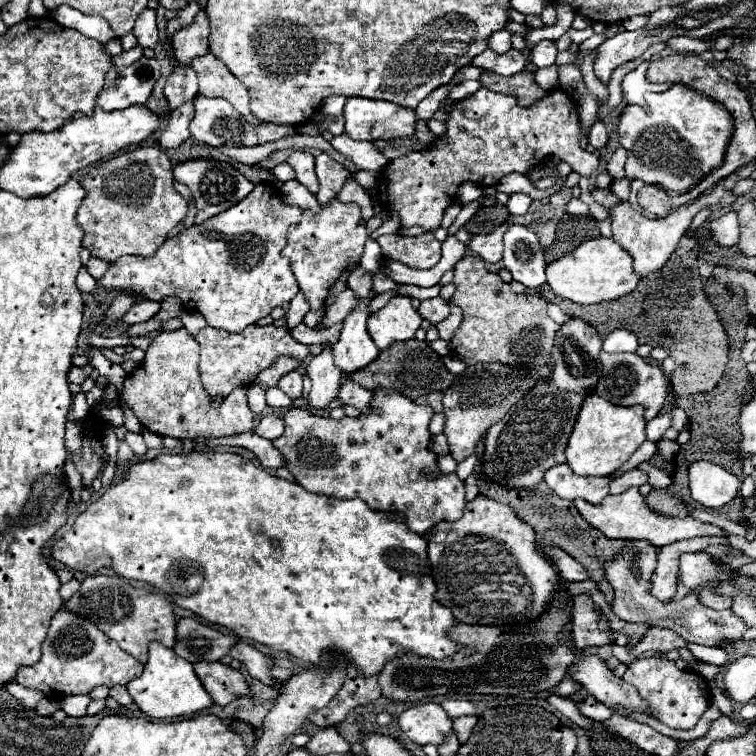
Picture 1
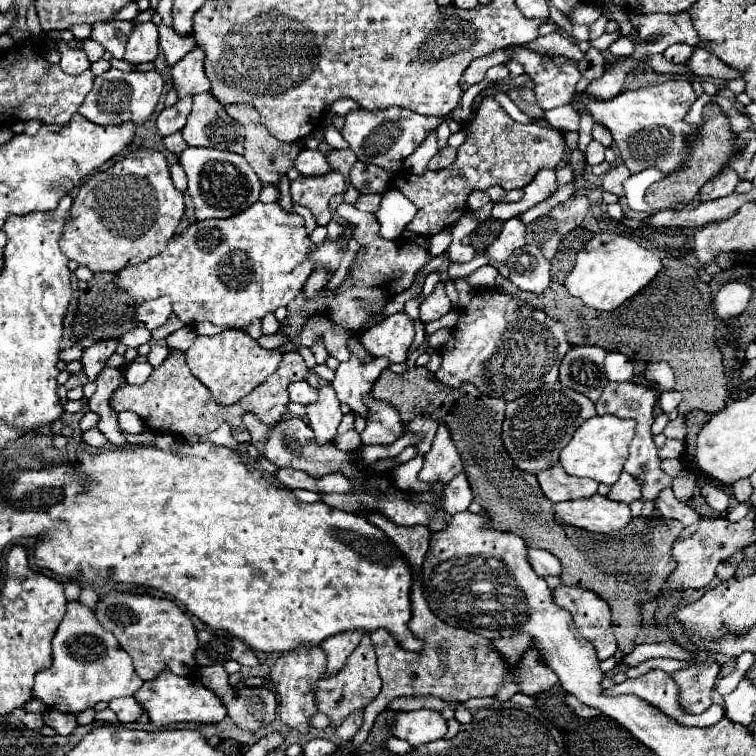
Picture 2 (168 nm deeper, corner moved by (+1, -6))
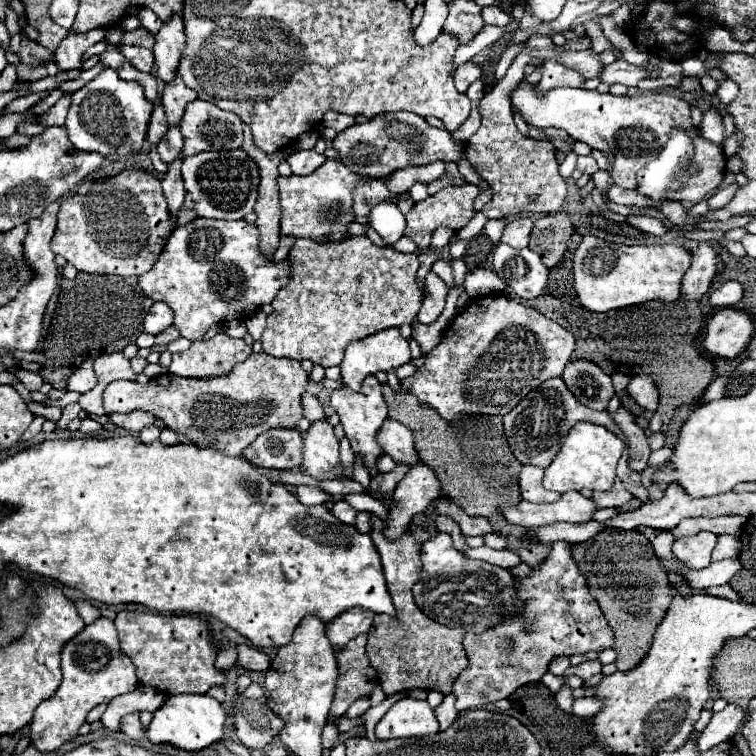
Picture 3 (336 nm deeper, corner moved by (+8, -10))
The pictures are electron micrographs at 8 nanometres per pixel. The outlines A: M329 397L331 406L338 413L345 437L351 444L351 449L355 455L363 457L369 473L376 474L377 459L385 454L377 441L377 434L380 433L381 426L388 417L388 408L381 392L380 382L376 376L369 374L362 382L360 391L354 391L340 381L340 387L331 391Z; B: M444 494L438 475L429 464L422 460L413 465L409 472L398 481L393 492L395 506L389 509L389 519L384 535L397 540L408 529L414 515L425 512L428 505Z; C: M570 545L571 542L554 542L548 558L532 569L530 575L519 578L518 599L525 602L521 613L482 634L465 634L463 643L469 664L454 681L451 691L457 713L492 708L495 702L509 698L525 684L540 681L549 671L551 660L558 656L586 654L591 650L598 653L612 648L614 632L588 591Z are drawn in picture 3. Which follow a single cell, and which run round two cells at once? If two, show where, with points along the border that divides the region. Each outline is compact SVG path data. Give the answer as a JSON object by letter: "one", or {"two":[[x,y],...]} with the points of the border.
{"A":"one","B":"one","C":"one"}

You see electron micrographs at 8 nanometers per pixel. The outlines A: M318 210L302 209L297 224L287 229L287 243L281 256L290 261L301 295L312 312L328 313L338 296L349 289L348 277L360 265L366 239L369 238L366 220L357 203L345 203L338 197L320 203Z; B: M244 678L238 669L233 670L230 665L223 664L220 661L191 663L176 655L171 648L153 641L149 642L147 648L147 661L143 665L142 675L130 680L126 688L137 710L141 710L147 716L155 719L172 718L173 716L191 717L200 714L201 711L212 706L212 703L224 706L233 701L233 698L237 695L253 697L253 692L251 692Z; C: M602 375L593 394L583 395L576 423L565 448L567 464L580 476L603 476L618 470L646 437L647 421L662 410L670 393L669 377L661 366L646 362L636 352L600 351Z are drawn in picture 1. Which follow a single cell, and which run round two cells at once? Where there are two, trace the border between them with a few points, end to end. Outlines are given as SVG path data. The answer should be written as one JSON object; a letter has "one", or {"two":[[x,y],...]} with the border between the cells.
{"A":"one","B":{"two":[[193,663],[192,668],[195,675],[213,702]]},"C":{"two":[[593,393],[618,405],[639,404],[644,409],[643,416],[647,420]]}}

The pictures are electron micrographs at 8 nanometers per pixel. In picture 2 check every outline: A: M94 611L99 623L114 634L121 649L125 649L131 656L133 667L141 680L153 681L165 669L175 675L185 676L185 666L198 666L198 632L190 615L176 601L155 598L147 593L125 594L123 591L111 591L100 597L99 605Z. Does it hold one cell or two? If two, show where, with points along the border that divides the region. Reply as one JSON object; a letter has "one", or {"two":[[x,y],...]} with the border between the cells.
{"A":"one"}

